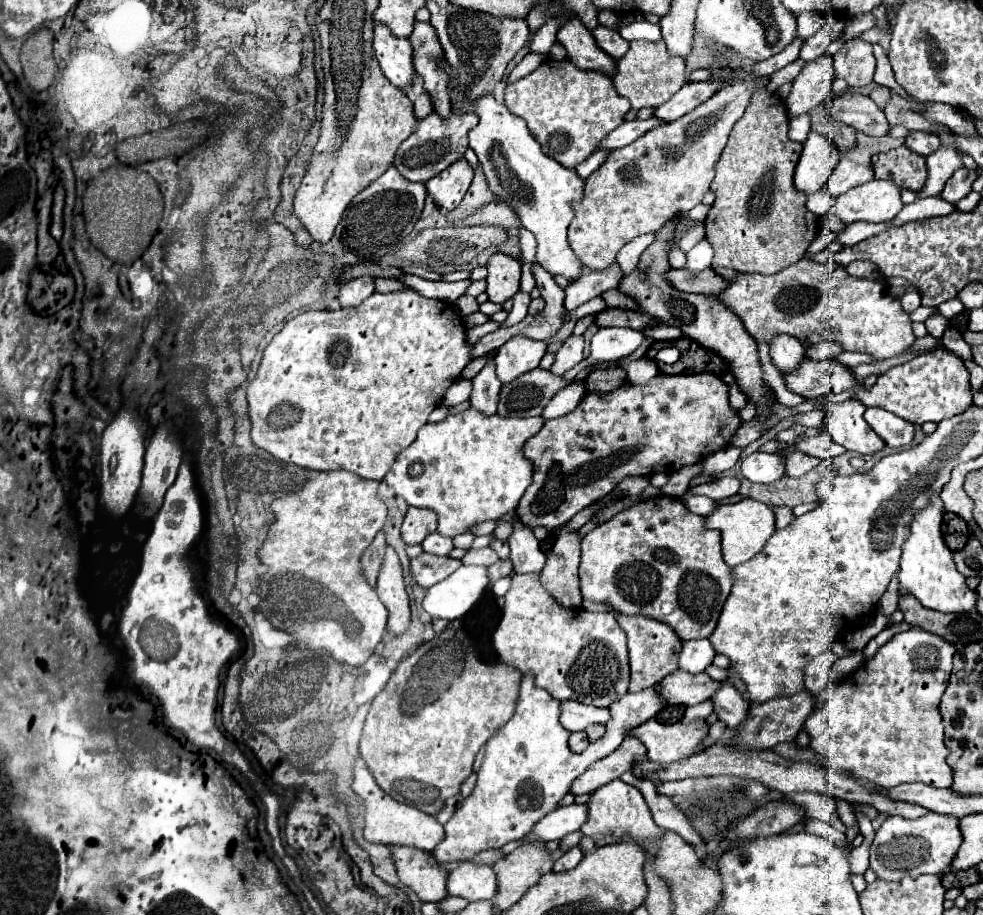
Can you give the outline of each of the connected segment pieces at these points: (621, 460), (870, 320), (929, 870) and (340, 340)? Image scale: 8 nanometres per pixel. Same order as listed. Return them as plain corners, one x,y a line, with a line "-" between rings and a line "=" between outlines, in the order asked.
710,372
700,374
658,374
646,384
622,384
608,394
588,392
580,404
566,416
546,420
542,430
526,442
526,458
534,462
534,480
524,492
516,514
526,526
560,528
576,512
606,496
626,476
652,476
656,472
674,474
684,466
702,462
706,456
730,444
742,426
740,414
730,406
728,384
=
800,260
778,274
740,274
718,294
732,312
740,316
750,336
770,342
776,334
792,334
804,346
822,340
836,340
844,350
858,350
876,356
876,360
896,356
914,342
912,322
894,298
876,280
860,280
846,274
836,262
818,264
=
928,812
924,818
918,820
888,816
880,830
876,830
874,842
870,844
870,868
884,882
898,882
906,876
918,878
922,874
944,874
958,846
960,830
958,818
954,816
944,816
936,812
=
414,290
404,292
392,292
392,294
372,294
372,298
364,300
358,308
352,310
306,310
298,314
296,318
288,320
284,328
272,338
272,342
266,346
258,376
248,382
248,414
252,420
252,442
270,452
274,458
290,464
298,464
302,468
310,470
346,470
354,472
360,478
368,480
382,480
388,472
394,458
400,454
400,450
408,448
418,430
428,422
430,412
440,406
446,390
452,382
456,382
466,368
466,364
472,360
472,344
466,340
466,332
462,330
462,324
458,322
458,314
446,306
442,300
430,300
420,296

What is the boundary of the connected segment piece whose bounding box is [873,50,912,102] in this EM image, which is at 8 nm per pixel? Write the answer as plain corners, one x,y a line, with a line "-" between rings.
873,50
876,58
876,68
873,81
879,85
884,85
892,89
895,93
907,99
908,102
912,100
906,91
896,82
889,59
884,50

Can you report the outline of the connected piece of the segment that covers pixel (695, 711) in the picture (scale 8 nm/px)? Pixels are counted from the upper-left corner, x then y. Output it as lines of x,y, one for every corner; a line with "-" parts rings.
704,700
702,704
696,704
696,706
690,706
690,708
686,708
686,714
684,714
684,718
682,720
694,720
694,718
706,718
706,716
710,716
714,712
714,708
712,708
712,702
710,700

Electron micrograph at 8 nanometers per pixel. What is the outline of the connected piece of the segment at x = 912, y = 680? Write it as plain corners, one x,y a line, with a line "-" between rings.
910,628
888,640
872,660
864,662
852,676
834,686
832,698
816,710
804,724
804,730
812,736
810,748
824,758
824,764
834,772
850,772
854,776
876,782
884,788
892,788
904,782
922,782
928,786
948,788
952,772
946,764
944,726
938,712
938,702
948,686
950,670
946,660
952,660
956,648
944,642
936,634

